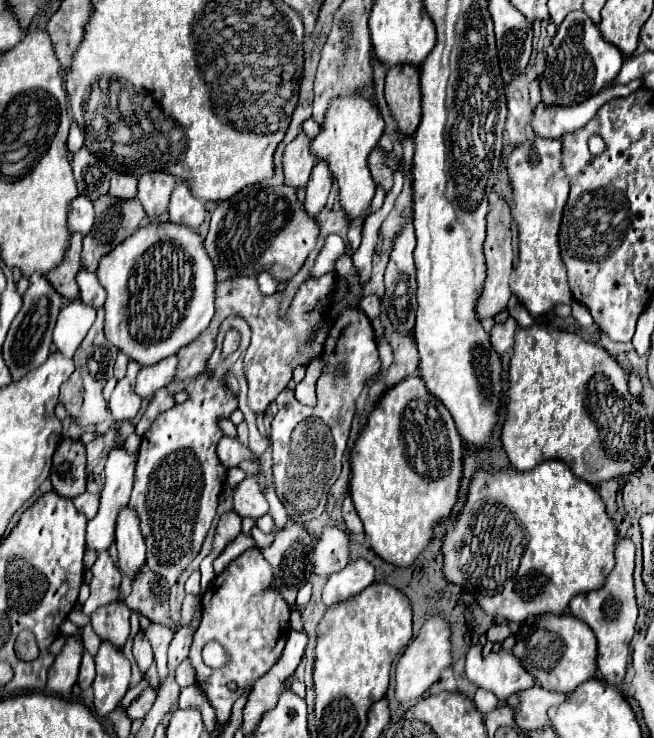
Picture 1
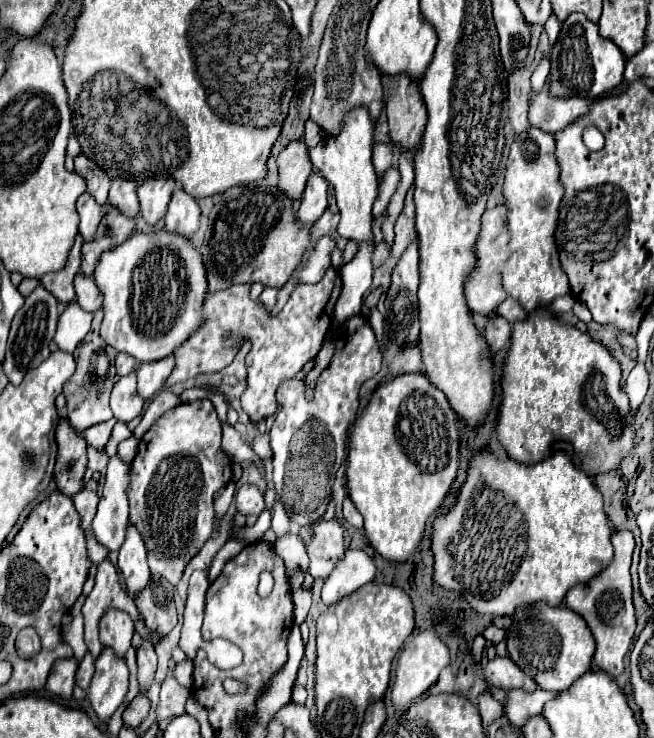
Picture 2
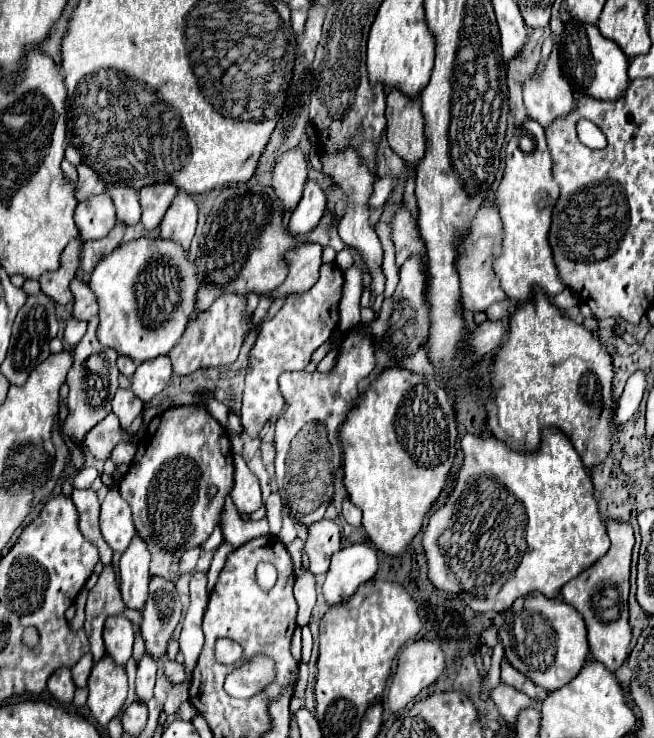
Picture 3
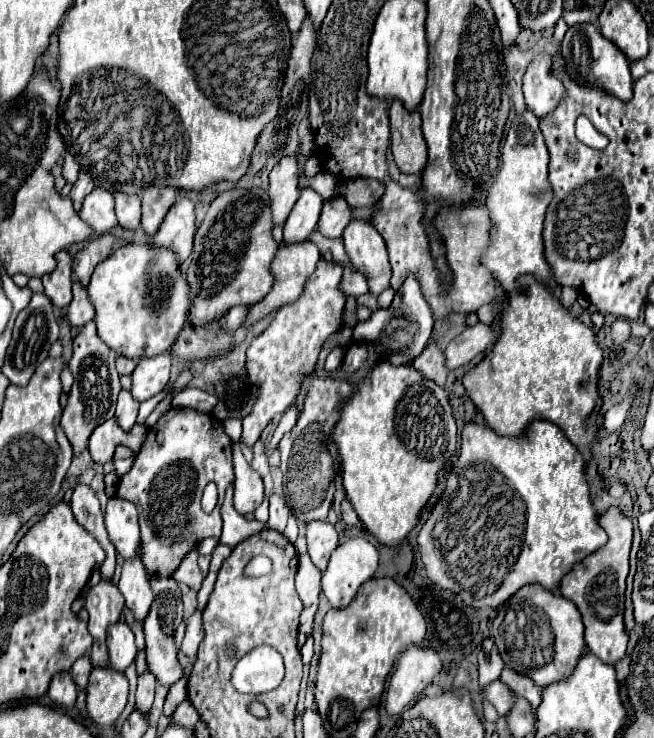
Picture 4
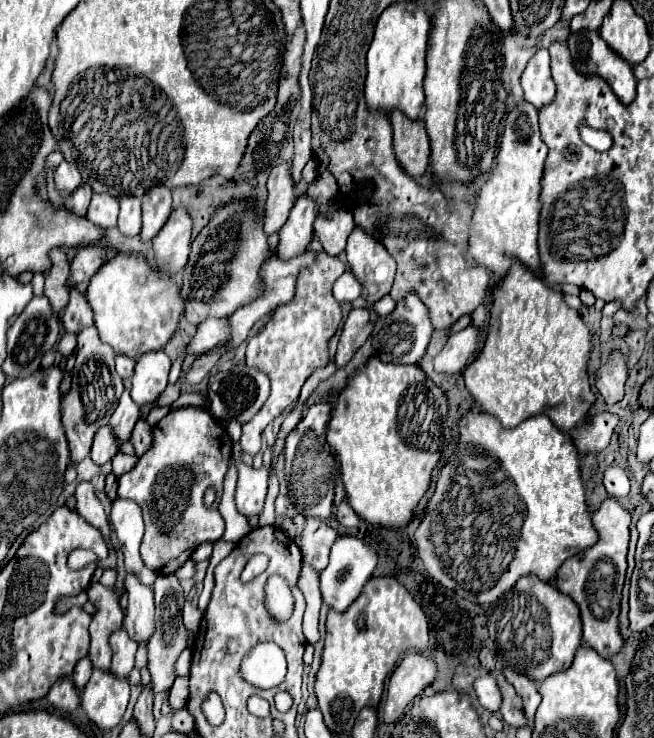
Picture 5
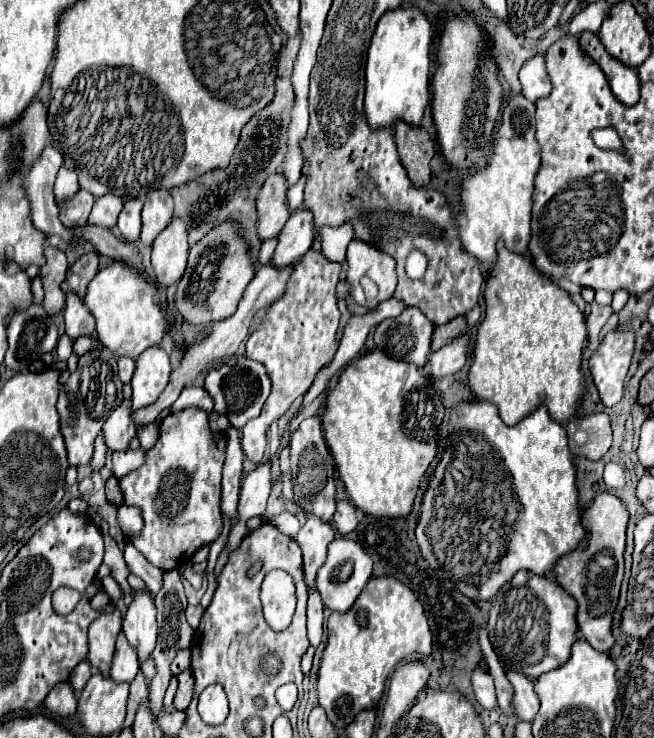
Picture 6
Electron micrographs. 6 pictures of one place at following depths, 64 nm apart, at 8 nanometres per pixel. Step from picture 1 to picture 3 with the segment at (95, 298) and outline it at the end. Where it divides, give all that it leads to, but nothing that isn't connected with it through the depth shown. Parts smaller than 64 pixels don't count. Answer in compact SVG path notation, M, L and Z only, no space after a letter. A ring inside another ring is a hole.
M74 278L70 284L70 290L74 294L74 306L72 306L72 316L78 320L90 320L92 316L98 314L98 304L96 298L92 296L92 290L88 284L82 280Z

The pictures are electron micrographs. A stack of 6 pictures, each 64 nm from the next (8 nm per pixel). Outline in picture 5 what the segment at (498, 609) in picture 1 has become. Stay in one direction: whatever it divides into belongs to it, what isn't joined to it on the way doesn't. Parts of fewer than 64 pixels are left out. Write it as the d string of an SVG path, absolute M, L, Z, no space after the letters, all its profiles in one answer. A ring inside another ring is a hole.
M468 410L460 416L458 420L458 442L456 442L456 452L448 458L448 462L440 468L438 480L436 480L436 488L434 494L428 500L426 506L426 514L416 530L416 546L418 546L418 554L420 560L424 562L424 568L428 570L428 574L440 582L442 586L454 590L458 596L474 602L474 604L492 604L496 602L504 592L508 592L508 588L512 588L512 584L524 576L524 574L536 574L540 580L550 582L560 564L568 558L574 556L576 552L582 552L584 548L592 546L596 542L596 530L592 528L592 518L590 518L590 510L586 506L584 500L584 486L580 480L580 464L578 464L580 456L572 444L572 438L568 434L564 434L560 428L556 428L552 424L552 420L544 414L532 416L528 420L524 420L520 426L516 428L504 428L496 416L484 412L484 410Z

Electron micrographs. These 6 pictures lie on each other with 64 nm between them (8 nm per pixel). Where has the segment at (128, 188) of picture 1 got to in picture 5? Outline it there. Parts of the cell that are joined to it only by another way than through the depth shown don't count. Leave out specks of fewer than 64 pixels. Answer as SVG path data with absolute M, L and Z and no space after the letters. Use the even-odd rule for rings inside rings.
M136 196L120 198L120 214L118 214L118 230L124 236L136 236L142 228L142 199Z

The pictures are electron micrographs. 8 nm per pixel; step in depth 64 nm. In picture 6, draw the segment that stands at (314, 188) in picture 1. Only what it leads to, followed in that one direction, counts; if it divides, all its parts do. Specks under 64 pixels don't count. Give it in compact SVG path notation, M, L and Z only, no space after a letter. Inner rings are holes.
M306 208L294 212L282 232L278 234L278 246L272 256L272 264L276 268L294 266L314 242L314 228L312 228L312 214Z

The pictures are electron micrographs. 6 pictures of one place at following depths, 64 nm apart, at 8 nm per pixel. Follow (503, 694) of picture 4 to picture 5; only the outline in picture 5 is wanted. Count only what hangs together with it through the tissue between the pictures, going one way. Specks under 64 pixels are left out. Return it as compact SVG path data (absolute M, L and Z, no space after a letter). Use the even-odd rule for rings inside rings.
M480 674L474 682L474 690L486 710L500 710L500 690L496 688L496 678L492 674Z

